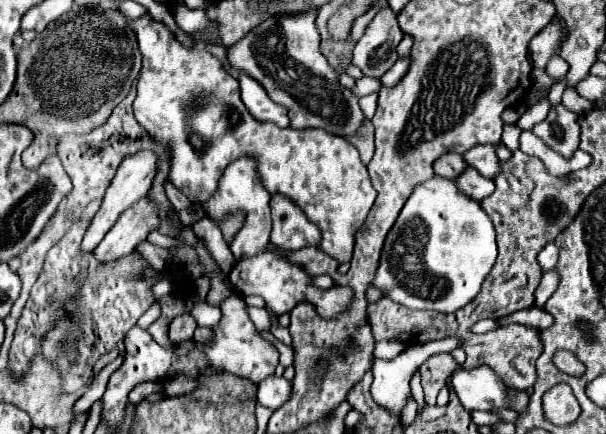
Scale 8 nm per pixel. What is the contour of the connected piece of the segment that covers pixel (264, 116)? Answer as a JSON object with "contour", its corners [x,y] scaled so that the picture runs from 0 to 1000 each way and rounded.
{"contour":[[[398,164],[394,173],[394,191],[398,191],[398,233],[404,237],[408,256],[431,283],[454,283],[457,293],[477,293],[477,270],[474,270],[474,251],[454,233],[444,228],[437,200],[417,182],[414,173],[408,173],[404,164]]]}

